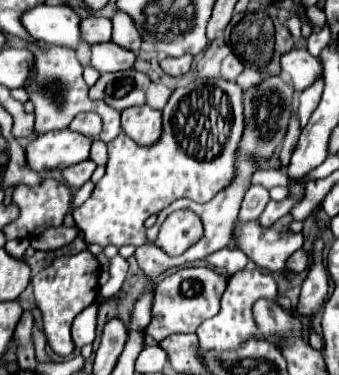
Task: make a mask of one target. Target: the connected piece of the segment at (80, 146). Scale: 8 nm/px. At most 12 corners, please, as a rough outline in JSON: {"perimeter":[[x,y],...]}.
{"perimeter":[[69,128],[27,148],[35,172],[89,160],[93,138]]}

